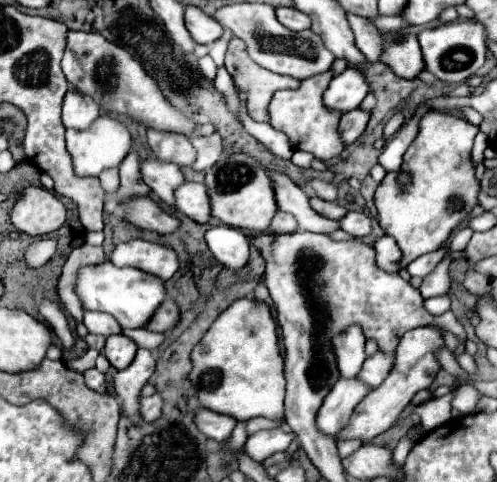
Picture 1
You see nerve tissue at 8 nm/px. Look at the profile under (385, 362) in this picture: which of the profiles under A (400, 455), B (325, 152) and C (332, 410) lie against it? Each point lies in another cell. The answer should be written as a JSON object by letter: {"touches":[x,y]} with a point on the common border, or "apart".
{"A":"apart","B":"apart","C":{"touches":[364,383]}}

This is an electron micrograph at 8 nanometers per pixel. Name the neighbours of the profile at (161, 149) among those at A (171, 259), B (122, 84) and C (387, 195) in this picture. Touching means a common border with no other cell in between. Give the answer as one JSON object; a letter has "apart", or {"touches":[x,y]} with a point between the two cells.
{"A":"apart","B":{"touches":[169,131]},"C":"apart"}

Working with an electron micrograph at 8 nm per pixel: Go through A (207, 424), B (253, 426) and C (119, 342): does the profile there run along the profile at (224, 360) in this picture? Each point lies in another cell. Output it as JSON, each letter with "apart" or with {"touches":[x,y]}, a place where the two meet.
{"A":{"touches":[221,413]},"B":{"touches":[265,417]},"C":"apart"}

